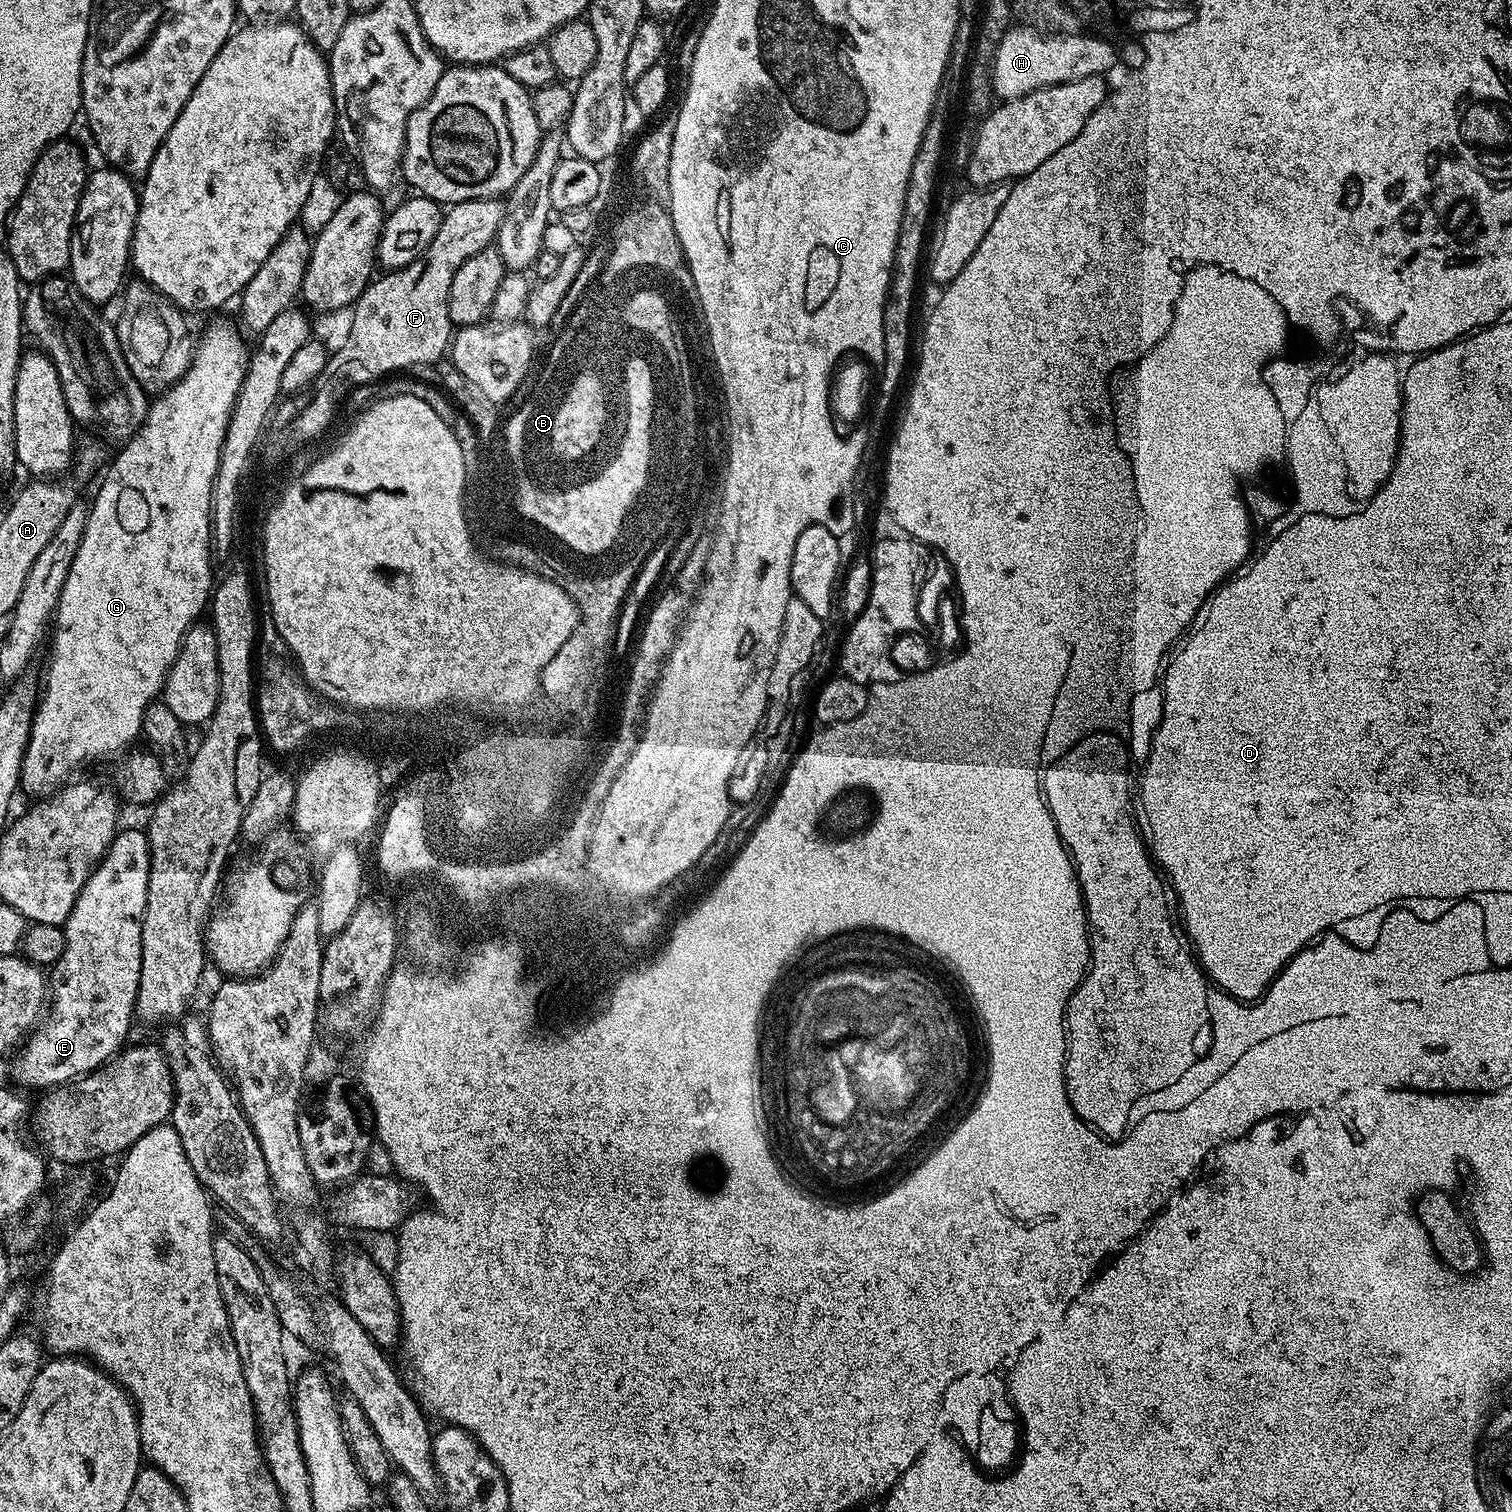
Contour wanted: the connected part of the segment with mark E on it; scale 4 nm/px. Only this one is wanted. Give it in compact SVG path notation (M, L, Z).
M121 829L82 886L74 902L74 910L70 910L68 920L62 925L62 958L58 958L50 968L50 1007L39 1027L15 1053L16 1065L12 1072L16 1075L17 1085L25 1084L20 1085L25 1089L51 1090L103 1068L125 1047L124 1039L134 1025L142 970L142 922L150 886L150 858L147 833L143 829Z

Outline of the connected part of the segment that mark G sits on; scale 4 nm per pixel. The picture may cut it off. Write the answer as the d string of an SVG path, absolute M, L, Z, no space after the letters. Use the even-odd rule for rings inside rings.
M212 320L208 324L208 329L201 334L200 340L195 341L194 351L192 353L192 364L186 370L186 374L181 380L176 383L167 392L157 395L155 399L149 403L148 413L144 419L143 424L140 425L139 430L131 436L127 441L123 443L120 453L116 457L111 457L110 463L107 465L106 471L103 473L104 481L100 484L100 489L96 492L96 497L93 498L92 504L88 508L88 521L86 522L86 530L82 534L82 542L78 546L78 554L74 554L74 562L70 566L70 574L66 574L66 582L62 586L62 594L60 595L60 601L56 603L56 610L54 613L54 626L56 622L56 629L51 629L50 638L52 634L52 653L48 656L48 673L44 676L44 684L42 680L42 691L38 696L38 703L36 705L36 713L32 716L32 729L28 734L28 745L24 750L24 761L22 762L22 768L20 770L20 788L23 791L28 791L30 795L36 796L32 798L48 798L53 795L69 779L68 775L71 774L75 768L80 768L83 764L92 764L95 760L104 760L107 756L112 756L115 752L120 752L132 739L141 735L141 728L143 726L143 715L146 714L146 708L152 704L153 701L161 695L164 687L164 680L168 676L168 672L172 669L172 664L178 658L180 653L180 647L184 641L184 636L188 632L189 628L193 624L197 623L201 619L200 611L207 609L210 604L210 597L214 592L214 579L212 580L212 556L214 557L214 545L212 543L212 487L216 481L216 475L218 474L218 462L220 461L220 451L222 450L222 442L226 438L226 426L230 422L232 417L232 407L234 402L238 398L238 390L242 386L244 381L244 375L248 369L248 357L250 355L249 345L244 345L245 337L242 335L241 329L237 327L235 323L231 324L228 320Z

